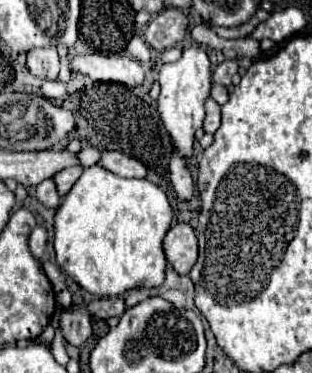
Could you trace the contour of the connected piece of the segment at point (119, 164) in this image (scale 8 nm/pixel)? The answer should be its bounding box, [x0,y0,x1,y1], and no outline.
[97,152,147,178]

